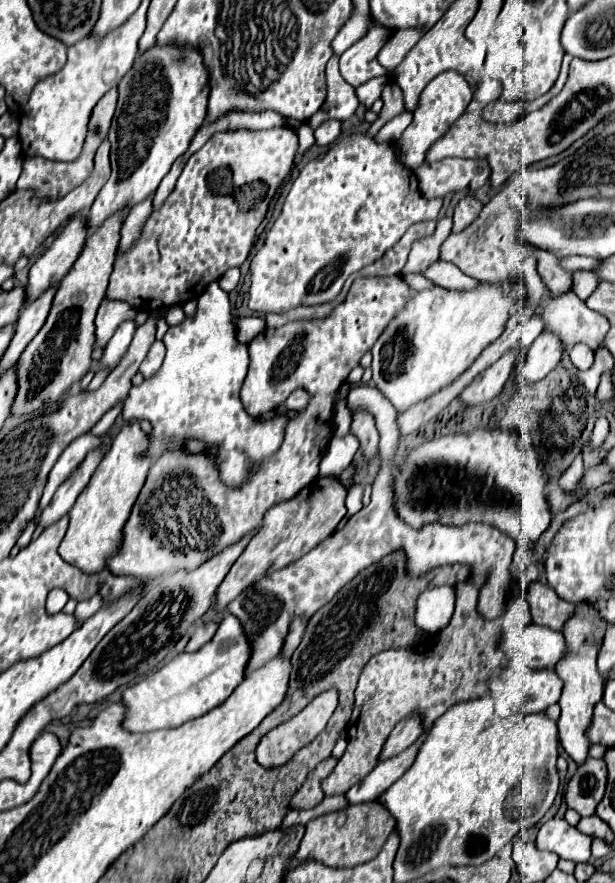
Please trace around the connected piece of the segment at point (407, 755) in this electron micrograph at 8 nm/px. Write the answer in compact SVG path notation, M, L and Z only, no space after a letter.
M426 731L422 733L422 737L418 737L414 741L412 747L404 749L402 753L398 753L392 759L384 759L380 761L362 781L358 781L348 793L348 801L350 805L358 805L358 803L366 803L366 801L376 801L376 797L380 797L394 781L398 781L398 777L402 773L406 773L406 769L412 765L412 761L416 759L416 753L420 749L420 745L426 739Z

